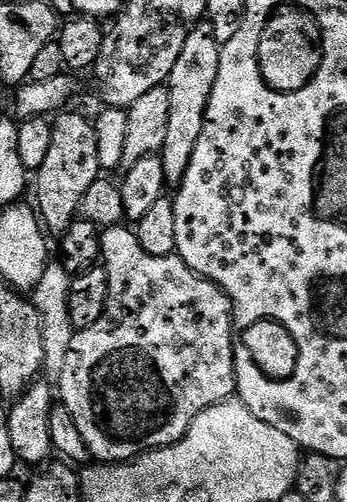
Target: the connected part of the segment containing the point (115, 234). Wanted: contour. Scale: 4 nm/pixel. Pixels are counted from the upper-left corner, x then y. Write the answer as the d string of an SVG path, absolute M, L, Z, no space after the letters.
M108 226L101 234L101 265L109 276L107 317L97 320L93 328L73 334L64 370L57 379L57 390L71 392L73 386L73 402L91 402L99 434L121 446L121 462L179 442L205 408L234 399L237 394L237 331L226 291L193 272L176 253L150 255L139 243L136 231L125 227Z

